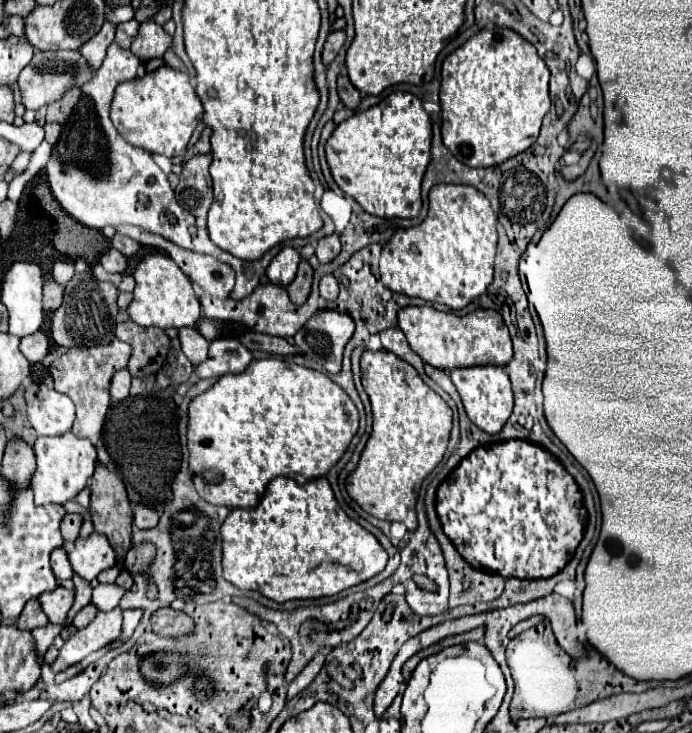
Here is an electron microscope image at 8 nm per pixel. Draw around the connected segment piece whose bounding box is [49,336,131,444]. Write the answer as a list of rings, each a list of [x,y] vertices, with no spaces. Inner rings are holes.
[[[117,336],[109,344],[99,344],[91,348],[69,348],[59,360],[53,362],[49,370],[53,370],[55,390],[61,394],[67,394],[75,408],[77,408],[77,420],[73,426],[73,434],[77,438],[87,438],[93,444],[99,442],[105,414],[109,408],[109,382],[117,370],[127,368],[127,362],[131,358],[131,346],[121,342]]]

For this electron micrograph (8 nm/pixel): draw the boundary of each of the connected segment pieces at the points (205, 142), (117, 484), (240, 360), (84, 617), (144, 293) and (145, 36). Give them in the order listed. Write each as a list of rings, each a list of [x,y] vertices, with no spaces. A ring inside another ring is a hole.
[[[205,128],[205,130],[203,130],[203,134],[201,134],[201,138],[199,138],[199,142],[187,150],[187,154],[185,154],[185,160],[193,158],[193,156],[197,156],[197,154],[207,154],[207,152],[211,150],[209,138],[211,138],[211,132]]]
[[[97,464],[97,470],[91,478],[91,508],[89,508],[89,512],[91,512],[91,522],[95,526],[95,532],[107,536],[107,540],[115,548],[117,562],[123,562],[127,550],[131,548],[133,510],[131,510],[131,502],[129,502],[127,492],[125,492],[125,484],[121,482],[119,476],[111,474],[107,470],[107,466],[103,466],[103,464]]]
[[[217,338],[209,346],[209,358],[195,368],[199,378],[239,374],[251,364],[251,352],[237,338]]]
[[[89,604],[89,606],[85,606],[83,610],[79,610],[77,614],[75,614],[75,618],[73,618],[73,626],[75,628],[85,628],[89,622],[91,622],[91,618],[97,614],[97,608],[93,606],[93,604]]]
[[[149,254],[141,260],[135,270],[135,292],[133,302],[127,306],[127,316],[139,326],[157,326],[157,328],[185,328],[195,326],[201,318],[201,304],[193,292],[189,278],[163,254]]]
[[[149,20],[149,22],[141,24],[139,36],[131,44],[131,52],[141,62],[147,62],[151,58],[161,58],[167,52],[167,48],[171,46],[171,42],[173,42],[173,38],[159,24]]]

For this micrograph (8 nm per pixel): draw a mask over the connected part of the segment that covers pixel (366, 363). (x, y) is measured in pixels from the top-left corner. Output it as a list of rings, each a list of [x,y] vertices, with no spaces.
[[[367,350],[361,358],[361,380],[363,388],[369,394],[373,406],[373,432],[361,454],[361,460],[353,474],[347,478],[347,494],[371,516],[387,522],[403,522],[407,530],[417,528],[415,502],[423,480],[433,472],[433,468],[443,460],[447,450],[449,434],[453,428],[453,412],[417,374],[417,370],[405,360],[397,358],[393,352]]]

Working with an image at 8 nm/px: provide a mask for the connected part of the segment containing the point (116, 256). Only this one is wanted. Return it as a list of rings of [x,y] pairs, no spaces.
[[[111,248],[101,256],[101,264],[105,268],[105,272],[115,274],[115,272],[125,272],[127,270],[127,256],[123,256],[119,250]]]

